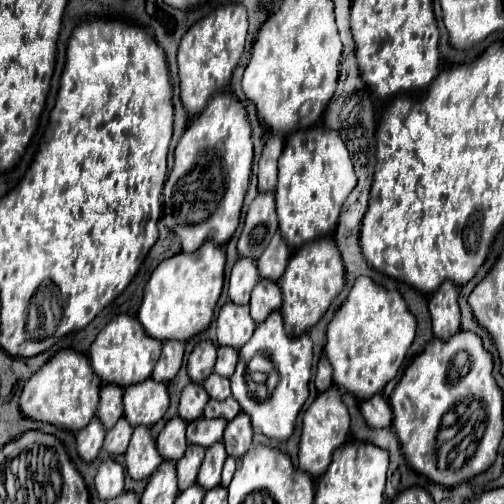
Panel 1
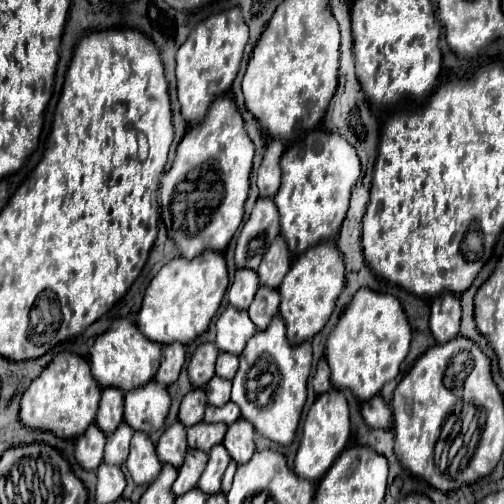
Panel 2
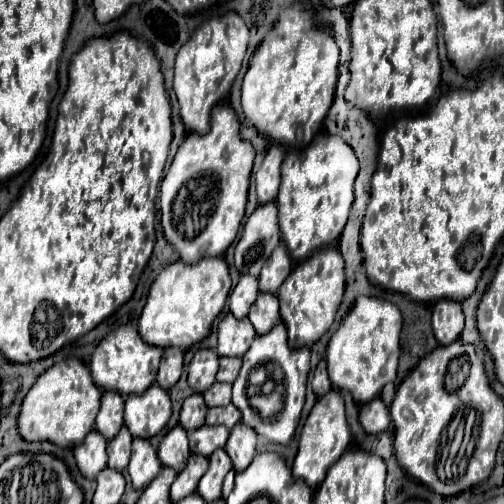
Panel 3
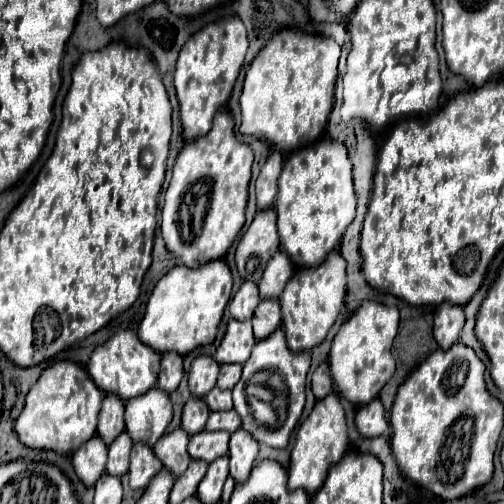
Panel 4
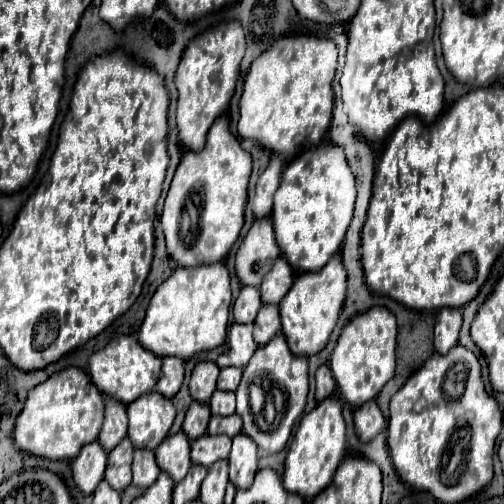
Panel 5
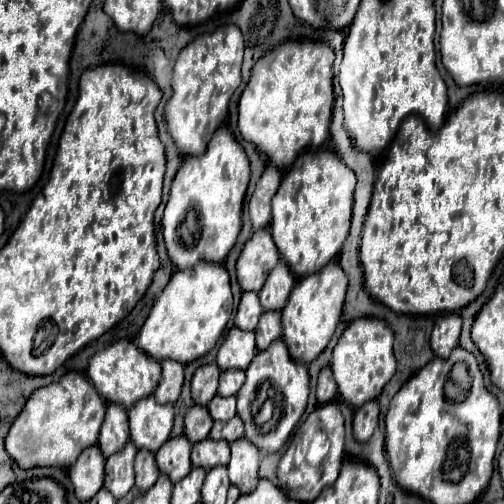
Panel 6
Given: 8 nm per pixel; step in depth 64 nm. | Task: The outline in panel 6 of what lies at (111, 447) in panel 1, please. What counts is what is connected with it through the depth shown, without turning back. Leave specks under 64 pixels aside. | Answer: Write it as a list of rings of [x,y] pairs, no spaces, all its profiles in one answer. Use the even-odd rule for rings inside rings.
[[[126,442],[126,446],[120,452],[112,454],[106,460],[104,488],[108,488],[116,498],[122,498],[134,486],[134,472],[132,472],[134,454],[136,446],[132,442]]]

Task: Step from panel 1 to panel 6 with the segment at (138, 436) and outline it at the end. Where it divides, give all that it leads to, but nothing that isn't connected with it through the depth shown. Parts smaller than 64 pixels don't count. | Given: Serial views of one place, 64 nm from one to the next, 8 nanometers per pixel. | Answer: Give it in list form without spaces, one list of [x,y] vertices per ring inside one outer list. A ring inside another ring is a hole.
[[[138,450],[136,460],[134,460],[134,474],[136,474],[136,486],[146,492],[152,488],[152,484],[158,480],[160,472],[156,468],[154,454],[150,450]]]

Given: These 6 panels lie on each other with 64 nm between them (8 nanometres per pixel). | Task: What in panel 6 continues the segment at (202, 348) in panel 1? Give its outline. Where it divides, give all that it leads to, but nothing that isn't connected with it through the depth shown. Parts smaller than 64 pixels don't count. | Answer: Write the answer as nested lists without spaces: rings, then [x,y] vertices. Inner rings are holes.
[[[216,364],[200,366],[200,368],[194,372],[194,378],[192,378],[190,386],[192,386],[192,400],[194,400],[196,404],[208,406],[208,402],[210,402],[212,396],[216,394],[218,376],[220,376],[220,370],[218,370]]]

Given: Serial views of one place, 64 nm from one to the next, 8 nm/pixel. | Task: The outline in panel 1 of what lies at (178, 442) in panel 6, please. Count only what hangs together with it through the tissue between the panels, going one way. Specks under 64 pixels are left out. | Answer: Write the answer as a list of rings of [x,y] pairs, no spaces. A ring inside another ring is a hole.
[[[180,416],[166,422],[162,432],[156,438],[158,452],[164,460],[180,460],[180,456],[186,450],[186,420],[180,420]]]

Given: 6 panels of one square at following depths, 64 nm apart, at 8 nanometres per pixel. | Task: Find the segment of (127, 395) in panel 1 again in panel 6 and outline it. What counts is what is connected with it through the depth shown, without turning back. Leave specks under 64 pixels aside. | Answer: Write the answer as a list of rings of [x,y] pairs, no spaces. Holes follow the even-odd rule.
[[[150,394],[128,410],[130,438],[138,450],[156,452],[168,438],[174,422],[174,406],[160,404]]]

